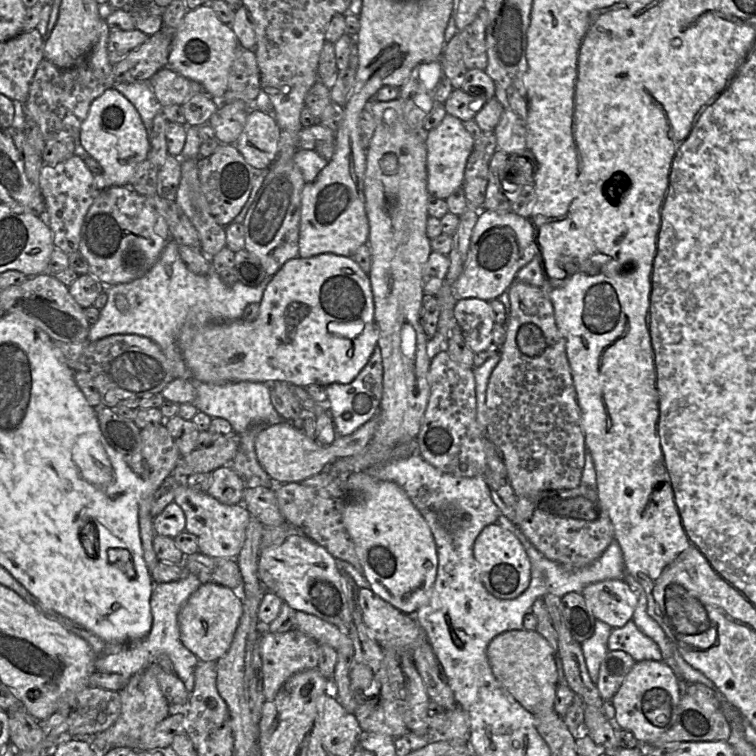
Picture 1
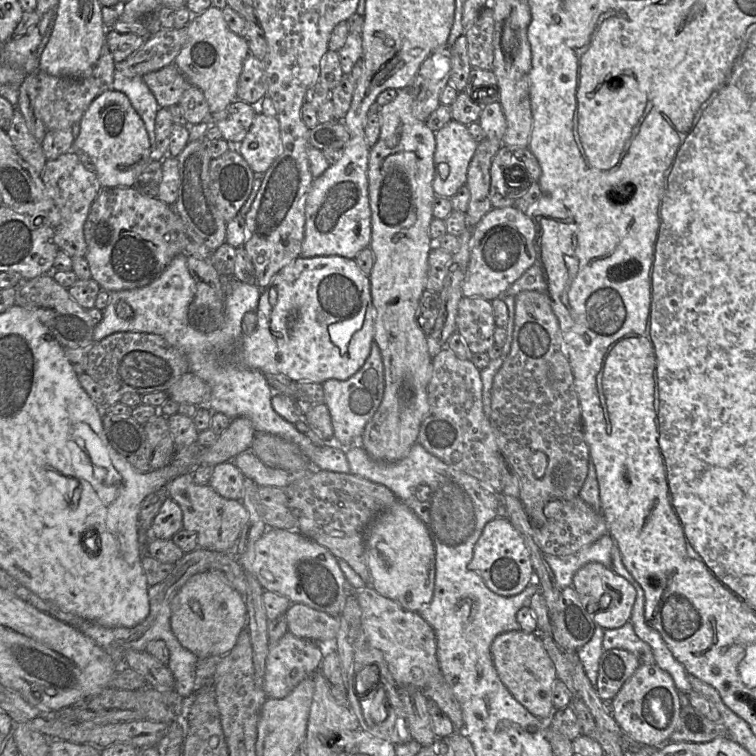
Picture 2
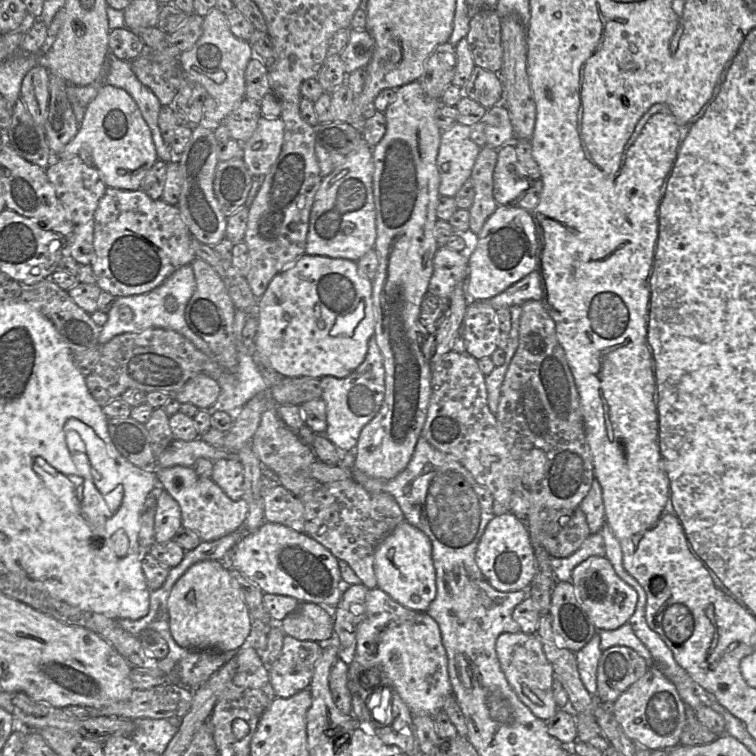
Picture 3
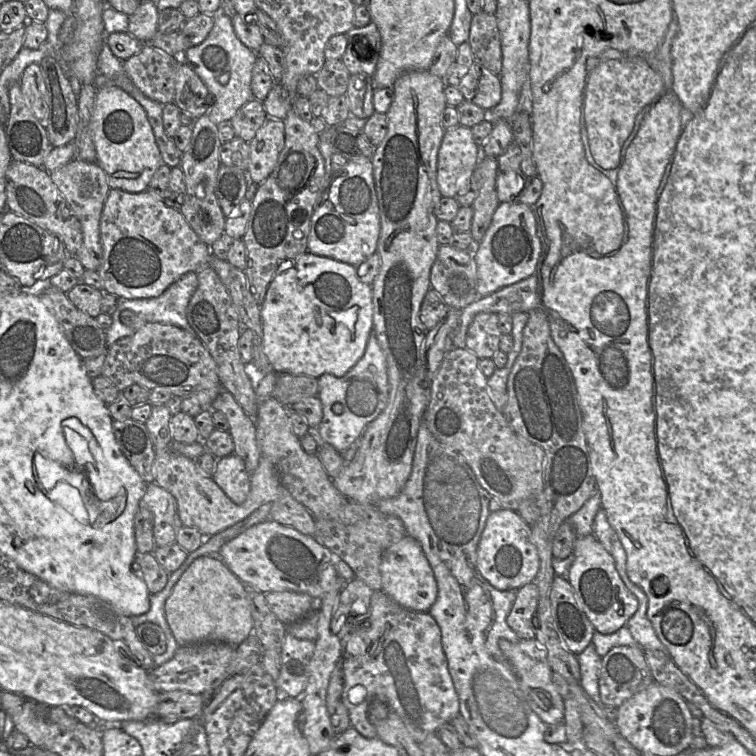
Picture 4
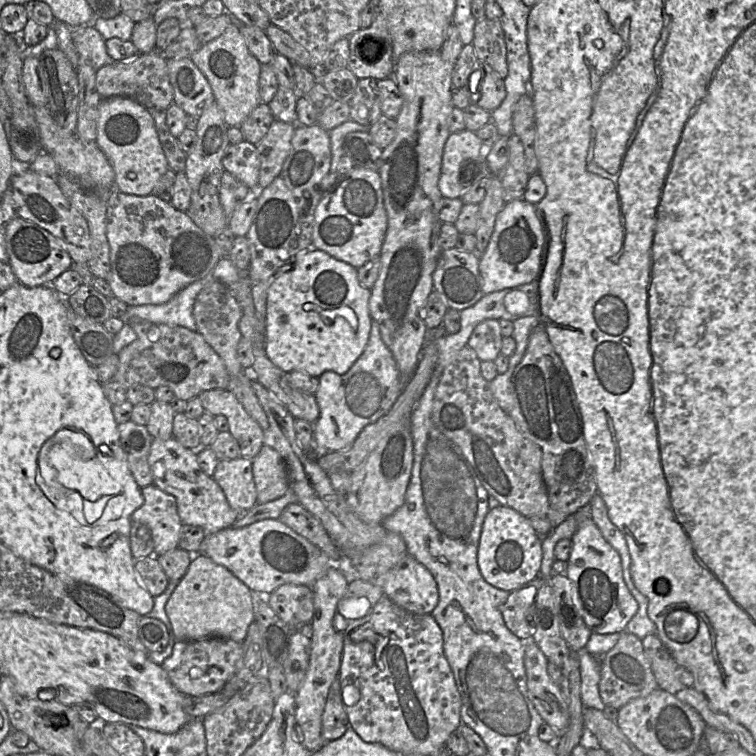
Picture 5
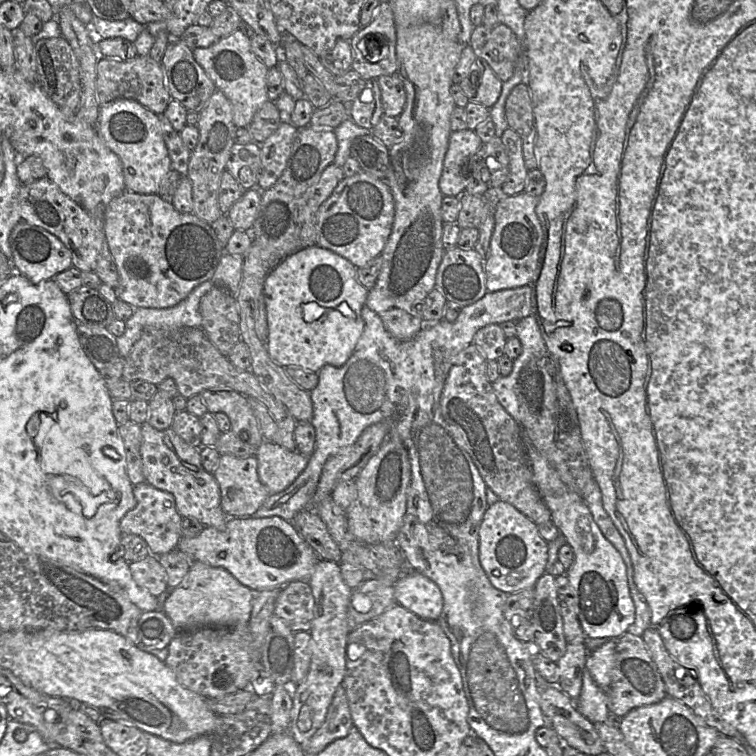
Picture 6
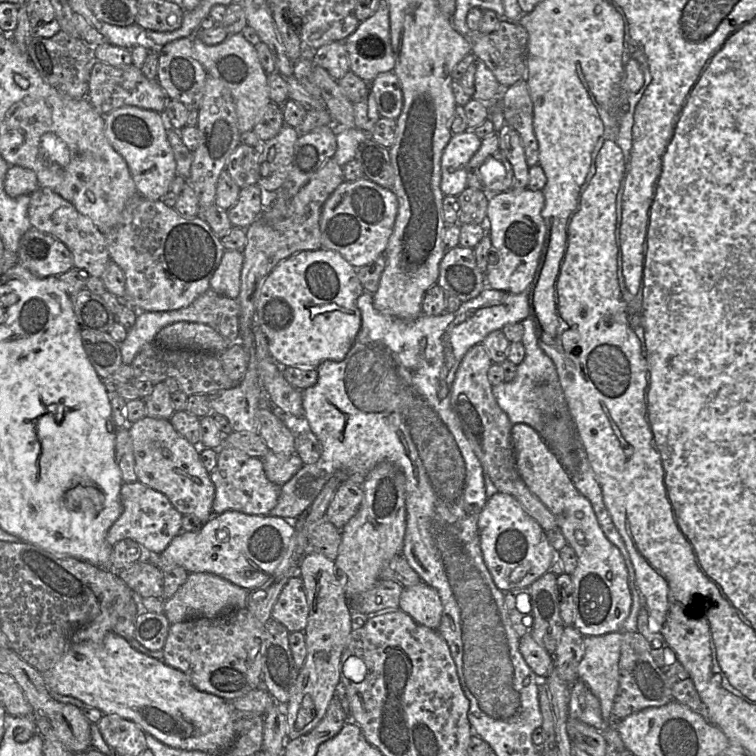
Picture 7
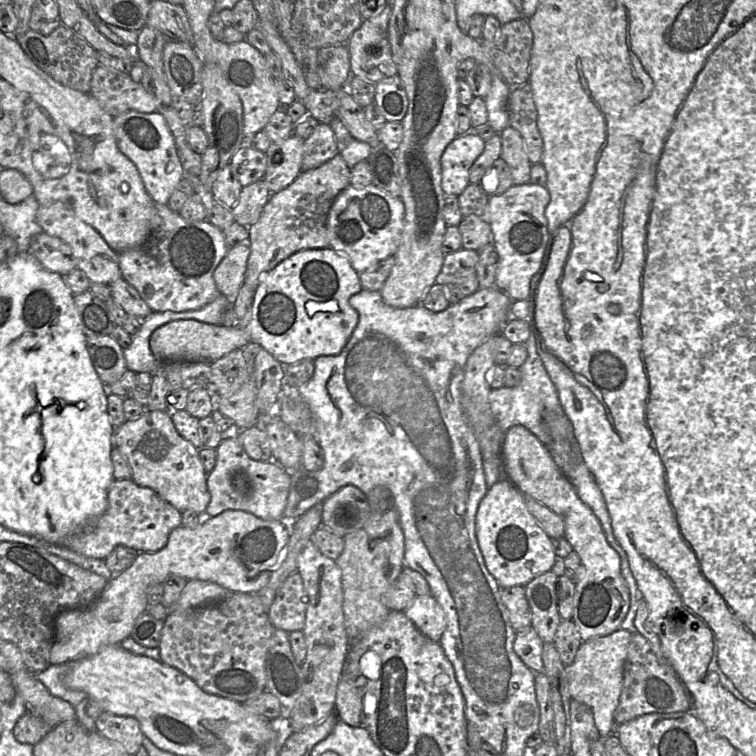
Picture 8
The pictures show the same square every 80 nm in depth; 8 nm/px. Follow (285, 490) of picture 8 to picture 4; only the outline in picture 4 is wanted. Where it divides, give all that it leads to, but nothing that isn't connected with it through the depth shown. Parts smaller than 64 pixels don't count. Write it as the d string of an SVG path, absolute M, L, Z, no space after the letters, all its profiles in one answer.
M232 454L216 461L213 481L235 504L242 504L250 492L250 476L244 461Z

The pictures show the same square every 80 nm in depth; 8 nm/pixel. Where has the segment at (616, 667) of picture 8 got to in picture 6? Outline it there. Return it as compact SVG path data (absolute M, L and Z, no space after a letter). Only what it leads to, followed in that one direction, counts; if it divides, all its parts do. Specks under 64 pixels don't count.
M608 640L589 652L585 664L594 682L605 692L612 679L616 642L617 640Z

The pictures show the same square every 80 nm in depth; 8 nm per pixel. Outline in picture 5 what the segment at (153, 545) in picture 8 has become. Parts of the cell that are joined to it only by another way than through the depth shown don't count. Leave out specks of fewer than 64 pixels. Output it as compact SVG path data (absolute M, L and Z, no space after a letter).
M154 484L141 488L143 504L131 515L132 522L146 525L154 544L154 555L162 555L179 545L182 521L177 512L176 498Z

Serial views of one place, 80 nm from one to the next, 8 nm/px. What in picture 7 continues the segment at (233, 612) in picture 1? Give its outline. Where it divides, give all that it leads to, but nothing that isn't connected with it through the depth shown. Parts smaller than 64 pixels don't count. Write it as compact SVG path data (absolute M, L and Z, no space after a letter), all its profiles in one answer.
M188 573L185 583L179 587L179 589L170 599L163 603L163 614L166 616L170 624L198 617L216 618L240 608L245 608L250 591L253 590L241 588L240 586L237 586L230 581L212 573Z

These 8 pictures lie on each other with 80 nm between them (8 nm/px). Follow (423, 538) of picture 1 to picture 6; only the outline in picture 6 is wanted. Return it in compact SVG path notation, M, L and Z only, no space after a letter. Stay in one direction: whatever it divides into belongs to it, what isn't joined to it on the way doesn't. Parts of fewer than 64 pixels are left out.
M411 570L394 585L396 603L421 619L437 621L443 608L438 585L423 574Z

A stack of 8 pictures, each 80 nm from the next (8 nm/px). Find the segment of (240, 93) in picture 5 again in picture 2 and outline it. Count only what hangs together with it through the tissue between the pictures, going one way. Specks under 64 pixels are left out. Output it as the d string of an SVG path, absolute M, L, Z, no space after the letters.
M211 5L201 14L193 15L186 26L188 40L174 64L188 81L204 94L210 115L224 110L237 98L237 86L243 62L250 54L246 40L232 32L222 15L221 9Z

